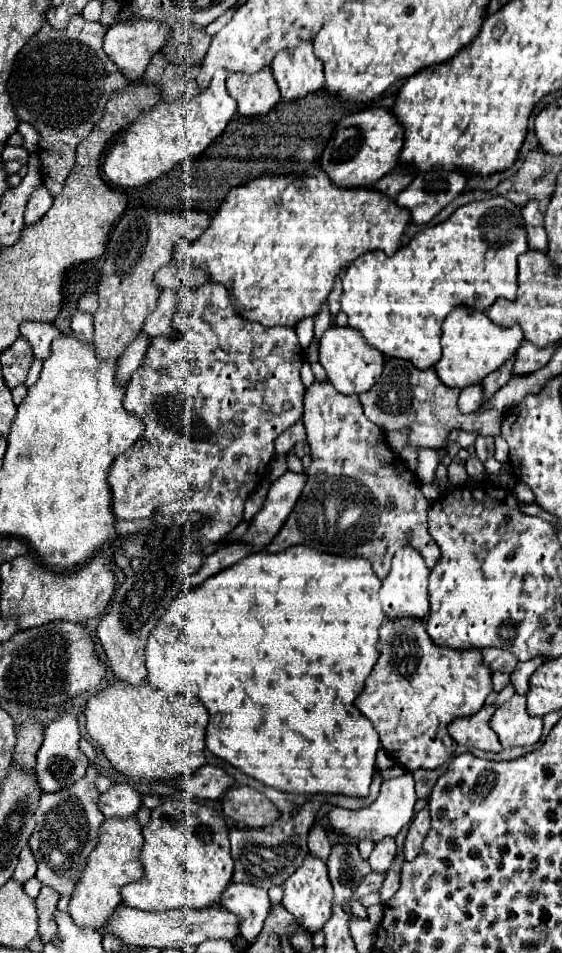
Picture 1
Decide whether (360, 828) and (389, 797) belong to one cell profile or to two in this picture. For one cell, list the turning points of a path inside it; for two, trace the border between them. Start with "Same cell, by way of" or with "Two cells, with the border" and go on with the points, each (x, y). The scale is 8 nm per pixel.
Same cell, by way of (377, 816)

